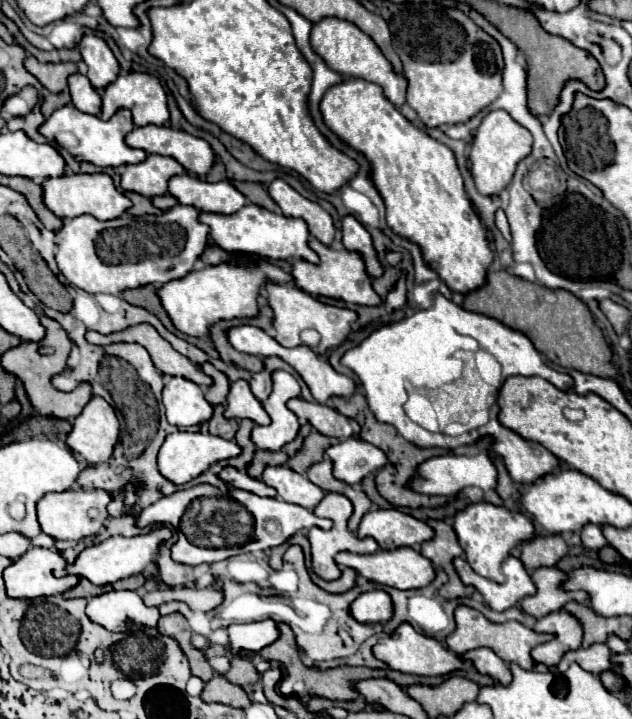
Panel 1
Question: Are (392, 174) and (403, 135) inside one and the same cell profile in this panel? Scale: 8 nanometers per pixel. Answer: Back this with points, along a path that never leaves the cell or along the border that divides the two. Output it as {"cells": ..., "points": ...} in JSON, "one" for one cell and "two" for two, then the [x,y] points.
{"cells":"one","points":[[391,154]]}

